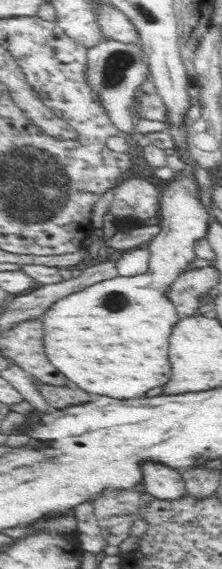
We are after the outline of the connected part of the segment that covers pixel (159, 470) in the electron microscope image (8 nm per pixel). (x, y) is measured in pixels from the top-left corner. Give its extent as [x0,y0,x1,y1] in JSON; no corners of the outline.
[141,462,187,501]

